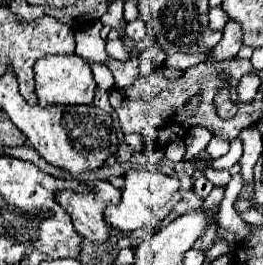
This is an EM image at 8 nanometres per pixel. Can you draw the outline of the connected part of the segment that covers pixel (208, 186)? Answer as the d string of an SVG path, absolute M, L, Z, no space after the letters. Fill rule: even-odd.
M194 175L194 191L200 195L200 197L206 197L210 191L212 191L212 183L204 177L204 175Z

